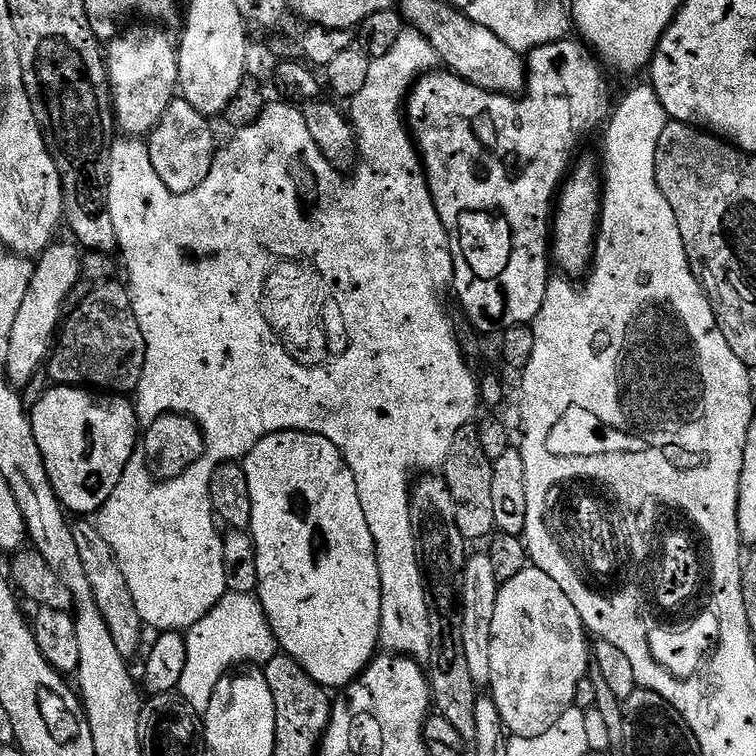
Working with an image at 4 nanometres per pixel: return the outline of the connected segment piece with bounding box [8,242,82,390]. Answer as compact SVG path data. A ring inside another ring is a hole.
M53 242L40 253L32 269L30 278L30 290L26 290L26 298L22 298L22 306L18 309L18 318L14 322L14 330L10 330L10 354L8 358L8 380L12 387L24 390L24 387L36 376L36 371L45 367L46 361L54 347L54 337L61 325L64 313L64 303L70 290L74 290L74 284L78 281L80 270L81 249L75 243L60 244Z

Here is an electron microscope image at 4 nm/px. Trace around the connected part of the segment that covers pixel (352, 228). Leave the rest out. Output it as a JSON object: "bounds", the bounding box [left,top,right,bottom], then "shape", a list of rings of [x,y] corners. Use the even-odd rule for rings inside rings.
{"bounds":[94,30,478,662],"shape":[[[415,30],[404,31],[398,42],[394,42],[390,54],[382,54],[382,58],[372,60],[366,86],[362,86],[362,90],[358,90],[358,94],[350,100],[350,119],[356,132],[358,153],[358,163],[350,178],[345,178],[339,169],[327,162],[325,155],[318,150],[314,138],[310,138],[310,130],[306,130],[303,111],[296,109],[295,112],[292,109],[295,107],[288,102],[265,103],[257,120],[250,126],[239,129],[233,135],[236,137],[225,148],[223,145],[217,151],[210,166],[210,174],[206,174],[202,186],[186,194],[174,194],[164,185],[162,178],[154,174],[154,162],[150,162],[150,150],[143,139],[113,139],[112,153],[108,159],[110,218],[114,221],[114,234],[118,234],[116,247],[121,253],[124,251],[124,264],[128,267],[126,287],[132,293],[134,318],[138,318],[138,326],[146,342],[144,373],[134,393],[136,414],[140,418],[155,418],[176,412],[179,416],[188,416],[196,421],[204,435],[204,457],[194,462],[194,466],[190,466],[178,478],[153,483],[153,488],[118,487],[114,494],[110,494],[110,498],[106,498],[106,502],[94,516],[96,528],[102,538],[110,542],[110,550],[114,550],[118,566],[122,566],[122,574],[126,574],[130,594],[134,594],[134,606],[138,606],[138,614],[149,629],[156,628],[157,633],[183,633],[192,628],[194,622],[206,618],[206,614],[210,614],[210,610],[214,610],[224,593],[229,591],[226,586],[226,566],[222,558],[224,537],[210,502],[210,478],[214,478],[214,470],[218,470],[218,466],[223,464],[243,461],[248,452],[254,450],[256,443],[270,434],[309,432],[322,438],[330,438],[330,442],[338,446],[346,466],[350,466],[350,474],[354,474],[354,482],[358,482],[358,498],[362,498],[362,510],[370,525],[370,534],[374,534],[378,578],[382,578],[380,648],[385,653],[407,656],[417,662],[426,662],[430,658],[430,614],[424,579],[418,566],[414,530],[410,522],[412,493],[408,479],[412,472],[436,470],[443,465],[446,454],[450,454],[450,442],[454,442],[462,426],[473,423],[472,415],[476,412],[476,404],[478,405],[477,377],[472,377],[472,372],[464,361],[466,356],[462,351],[461,341],[458,336],[456,340],[452,320],[444,309],[444,291],[447,288],[449,291],[454,284],[450,238],[434,206],[434,198],[428,189],[428,175],[424,172],[420,153],[402,111],[412,85],[421,76],[433,71],[437,64],[434,46],[430,46],[428,39]]]}

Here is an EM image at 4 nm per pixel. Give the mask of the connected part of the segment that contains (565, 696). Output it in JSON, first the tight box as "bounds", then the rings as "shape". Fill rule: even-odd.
{"bounds":[490,566,590,738],"shape":[[[531,566],[524,568],[522,574],[503,581],[500,585],[498,602],[494,606],[494,626],[490,629],[490,678],[492,679],[490,695],[492,701],[498,706],[498,714],[502,714],[505,729],[512,736],[538,738],[538,734],[546,734],[546,730],[550,730],[550,726],[554,726],[554,722],[558,722],[558,718],[562,718],[562,714],[566,714],[566,710],[570,710],[576,703],[578,682],[586,679],[590,667],[590,636],[578,614],[576,605],[577,601],[568,596],[566,590],[562,590],[562,586],[558,586],[558,582],[554,582],[554,578],[550,578],[550,574],[542,574],[542,570]]]}

